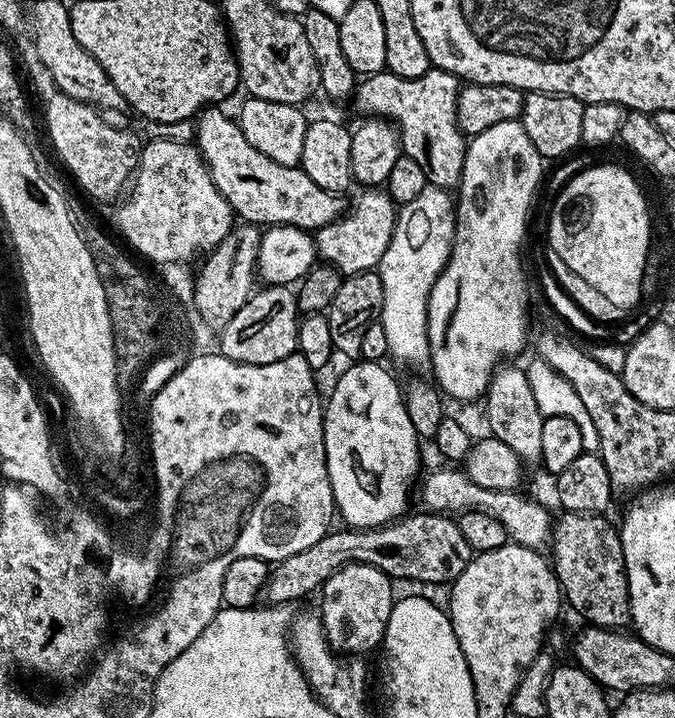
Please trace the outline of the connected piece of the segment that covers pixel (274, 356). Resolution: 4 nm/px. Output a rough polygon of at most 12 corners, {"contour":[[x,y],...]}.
{"contour":[[291,287],[253,291],[218,332],[220,355],[269,364],[297,351]]}

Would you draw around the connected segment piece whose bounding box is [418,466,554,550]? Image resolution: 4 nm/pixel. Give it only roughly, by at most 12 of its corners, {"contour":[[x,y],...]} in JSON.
{"contour":[[456,466],[423,473],[429,513],[485,512],[509,541],[543,549],[553,513],[519,491],[486,490]]}

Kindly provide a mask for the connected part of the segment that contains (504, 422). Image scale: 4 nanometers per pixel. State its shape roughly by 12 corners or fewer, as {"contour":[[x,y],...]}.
{"contour":[[523,367],[488,384],[487,431],[539,463],[544,415]]}

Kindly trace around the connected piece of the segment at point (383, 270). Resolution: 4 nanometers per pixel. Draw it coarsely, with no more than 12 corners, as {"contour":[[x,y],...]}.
{"contour":[[453,201],[396,212],[378,271],[391,359],[429,363],[428,295],[452,253]]}

